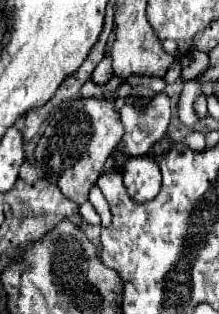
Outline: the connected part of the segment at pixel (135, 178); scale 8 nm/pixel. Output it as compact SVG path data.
M150 155L130 159L122 171L124 187L136 203L146 203L160 191L160 169Z

